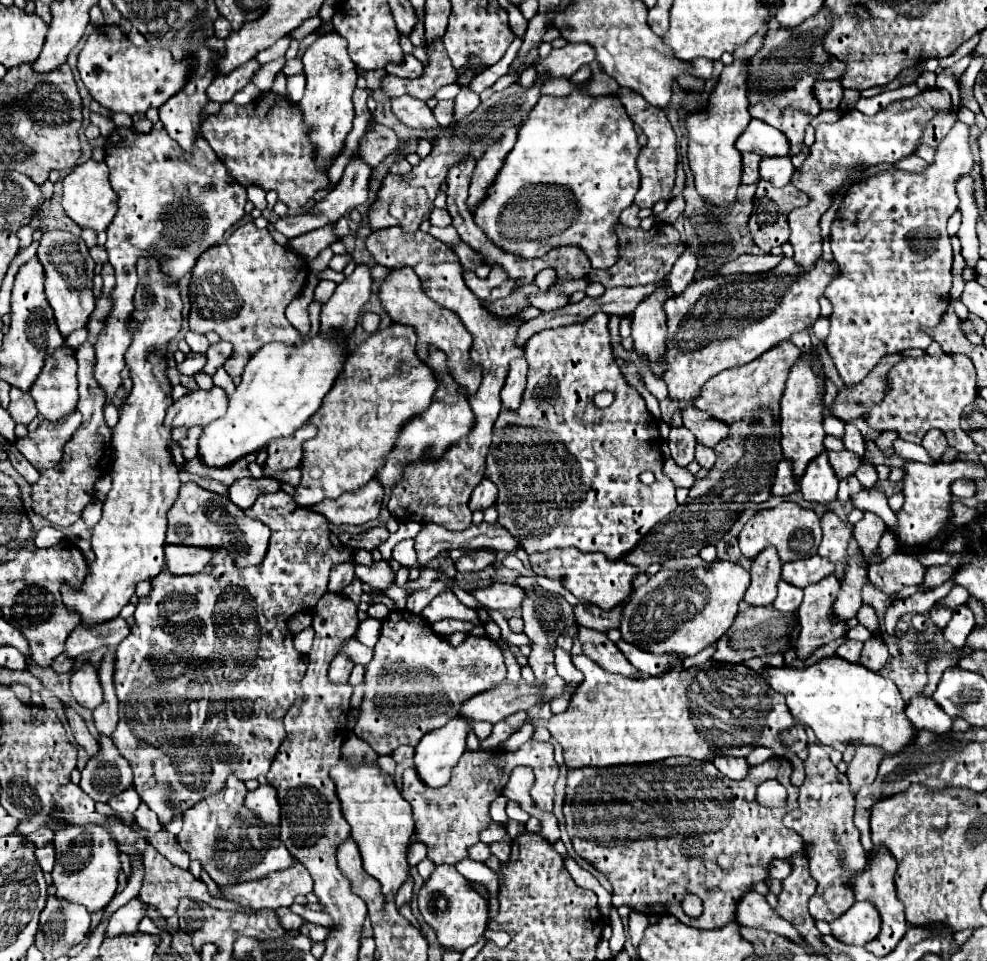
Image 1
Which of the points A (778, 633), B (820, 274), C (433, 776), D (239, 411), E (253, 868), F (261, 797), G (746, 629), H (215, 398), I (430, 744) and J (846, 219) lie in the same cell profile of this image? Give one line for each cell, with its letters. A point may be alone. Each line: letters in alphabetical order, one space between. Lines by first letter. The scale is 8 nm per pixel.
A G
B
C I
D
E
F
H
J

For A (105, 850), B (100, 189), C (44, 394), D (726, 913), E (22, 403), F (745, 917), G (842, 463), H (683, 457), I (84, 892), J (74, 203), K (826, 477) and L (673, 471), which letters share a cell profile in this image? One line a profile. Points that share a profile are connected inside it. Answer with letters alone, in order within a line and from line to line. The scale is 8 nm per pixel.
A I
B J
C
D
E
F
G
H
K
L

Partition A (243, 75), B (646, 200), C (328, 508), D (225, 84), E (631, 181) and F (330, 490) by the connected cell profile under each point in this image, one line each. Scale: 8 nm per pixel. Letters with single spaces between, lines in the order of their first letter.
A D
B
C
E
F

